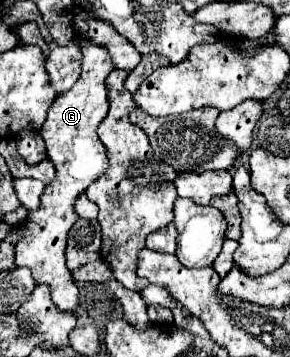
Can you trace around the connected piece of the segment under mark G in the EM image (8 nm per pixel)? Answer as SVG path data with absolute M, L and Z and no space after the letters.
M74 35L74 43L82 53L82 75L74 83L74 87L56 97L56 101L48 109L48 117L40 129L40 135L46 143L48 157L56 167L56 179L42 193L42 203L34 213L28 213L24 223L24 237L16 245L16 265L28 267L36 283L46 283L50 287L50 297L60 311L78 313L78 287L66 267L64 249L66 237L72 229L78 215L72 205L74 199L88 189L102 173L108 169L106 147L96 135L98 125L108 115L108 95L106 95L106 77L114 69L114 63L108 55L106 47L92 43L84 35Z

